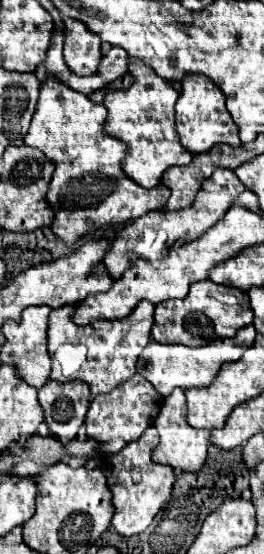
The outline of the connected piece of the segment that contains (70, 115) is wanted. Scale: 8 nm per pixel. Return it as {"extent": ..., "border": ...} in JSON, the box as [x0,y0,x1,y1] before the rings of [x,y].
{"extent":[25,74,171,246],"border":[[[49,74],[41,84],[37,110],[25,144],[43,150],[45,156],[57,164],[49,184],[47,202],[55,210],[51,228],[67,246],[73,246],[81,236],[99,228],[117,226],[151,210],[161,210],[171,196],[163,184],[143,188],[123,174],[121,160],[127,156],[127,146],[117,138],[103,134],[105,120],[107,108],[103,104],[91,102],[89,96],[65,86],[57,76]]]}

